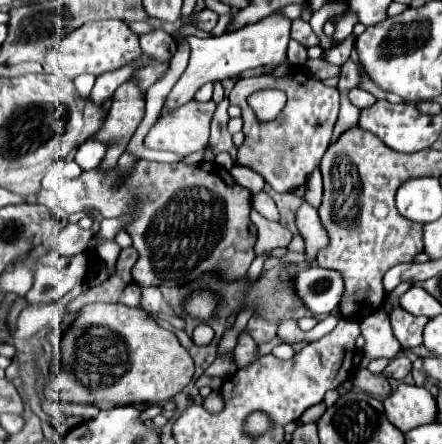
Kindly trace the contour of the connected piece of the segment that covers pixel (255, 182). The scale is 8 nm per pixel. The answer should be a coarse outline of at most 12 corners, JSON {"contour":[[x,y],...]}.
{"contour":[[234,165],[230,173],[252,195],[264,189],[264,179],[254,171]]}

